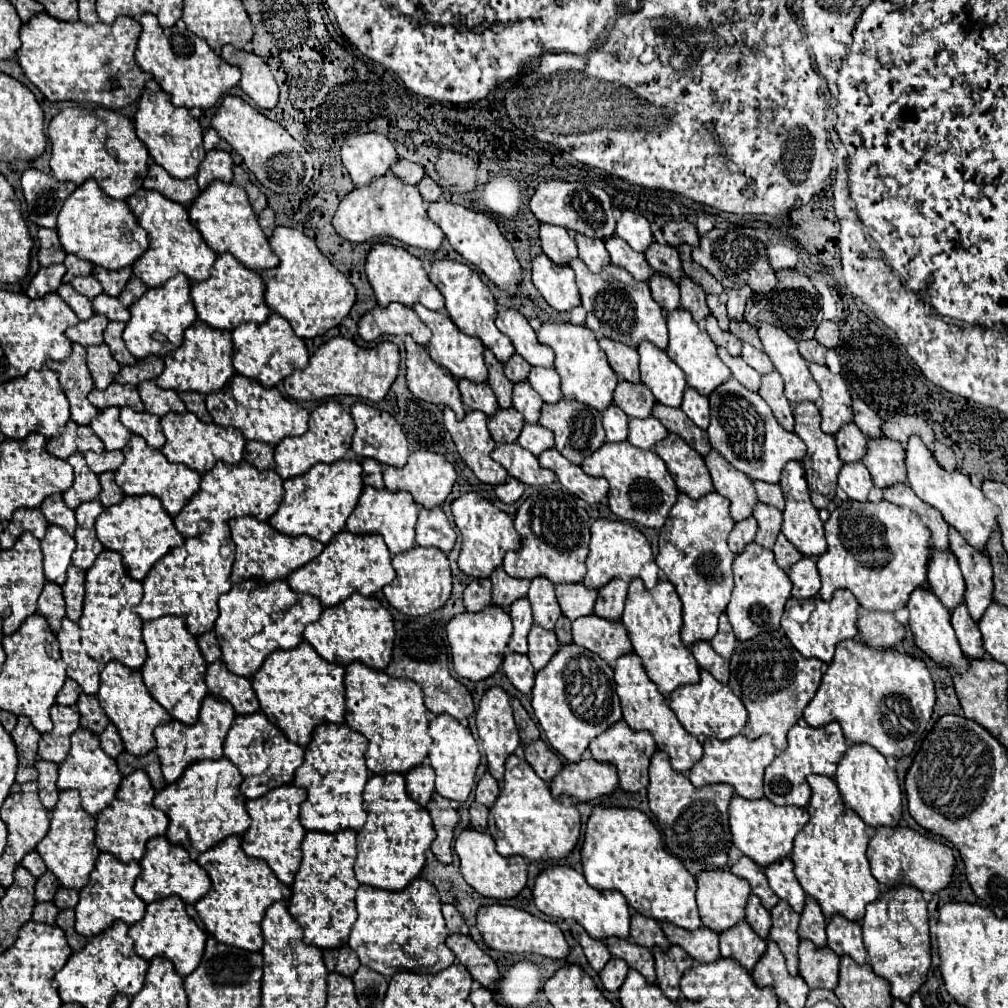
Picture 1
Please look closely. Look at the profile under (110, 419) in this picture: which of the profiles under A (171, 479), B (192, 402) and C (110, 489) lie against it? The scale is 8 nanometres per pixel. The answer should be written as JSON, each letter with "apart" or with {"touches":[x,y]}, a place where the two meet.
{"A":{"touches":[128,442]},"B":"apart","C":"apart"}

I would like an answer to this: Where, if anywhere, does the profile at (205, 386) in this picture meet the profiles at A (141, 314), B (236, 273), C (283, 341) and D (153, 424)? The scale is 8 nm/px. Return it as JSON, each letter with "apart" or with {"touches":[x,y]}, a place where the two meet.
{"A":{"touches":[181,339]},"B":{"touches":[213,326]},"C":{"touches":[232,352]},"D":"apart"}

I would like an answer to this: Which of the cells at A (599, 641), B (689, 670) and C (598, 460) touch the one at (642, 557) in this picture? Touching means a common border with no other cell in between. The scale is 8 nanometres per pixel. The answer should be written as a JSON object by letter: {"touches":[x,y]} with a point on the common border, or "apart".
{"A":"apart","B":{"touches":[644,582]},"C":{"touches":[626,520]}}

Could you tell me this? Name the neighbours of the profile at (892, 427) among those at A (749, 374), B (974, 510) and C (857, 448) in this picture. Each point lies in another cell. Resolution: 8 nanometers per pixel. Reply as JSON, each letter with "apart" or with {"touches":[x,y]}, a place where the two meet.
{"A":"apart","B":{"touches":[921,440]},"C":"apart"}

